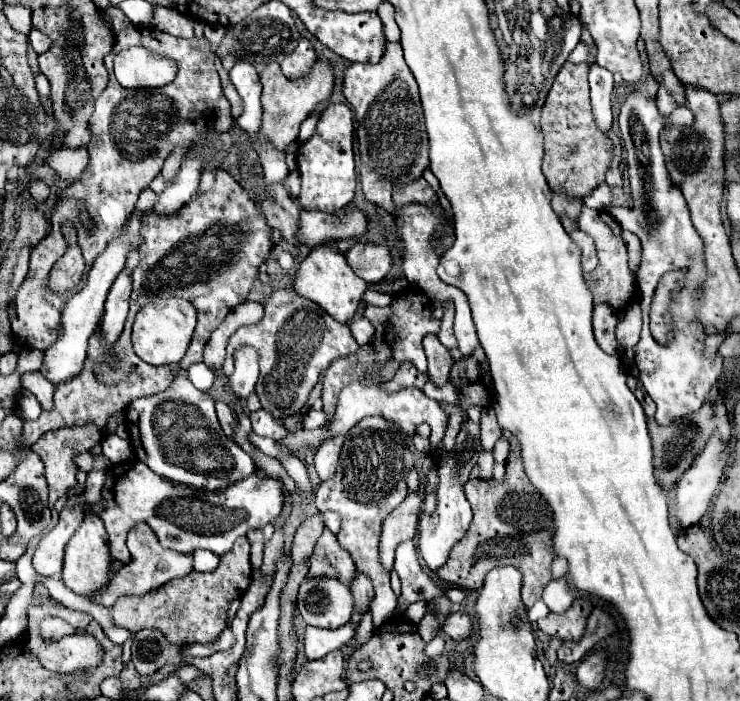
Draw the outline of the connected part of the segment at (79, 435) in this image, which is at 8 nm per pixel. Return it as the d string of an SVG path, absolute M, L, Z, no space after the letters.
M66 426L60 430L52 430L46 432L38 442L32 444L32 450L42 458L44 466L46 466L46 481L49 489L49 505L52 513L52 524L57 524L59 513L54 509L54 504L58 498L66 496L68 490L72 486L76 486L76 472L78 466L74 464L74 456L80 454L78 448L94 448L98 442L102 442L102 434L98 430L94 430L94 426Z

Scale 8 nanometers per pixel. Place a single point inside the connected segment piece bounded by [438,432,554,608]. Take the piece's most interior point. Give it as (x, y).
(512, 525)

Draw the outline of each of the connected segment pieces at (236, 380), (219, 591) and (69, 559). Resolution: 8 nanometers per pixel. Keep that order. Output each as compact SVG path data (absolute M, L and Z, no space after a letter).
M242 348L234 354L234 374L230 376L230 390L238 400L246 400L258 382L258 354L256 350Z
M246 536L238 538L230 552L220 556L220 564L214 572L190 572L184 578L166 582L160 590L144 594L142 598L120 598L112 606L112 620L116 626L130 632L144 628L158 630L172 646L186 648L192 644L210 644L226 628L226 610L234 598L240 598L252 582L250 542Z
M88 510L84 516L84 522L80 524L80 528L76 530L76 534L70 538L70 542L66 546L62 580L72 592L76 592L80 596L94 594L96 590L106 586L106 582L110 578L110 560L112 558L110 558L110 548L108 548L108 534L102 524L102 518L96 512Z

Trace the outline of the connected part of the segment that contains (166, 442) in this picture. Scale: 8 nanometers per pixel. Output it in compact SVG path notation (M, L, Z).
M186 376L176 378L164 392L130 402L126 424L136 458L172 482L216 492L256 472L252 458L222 432L214 414L214 400L196 390Z

